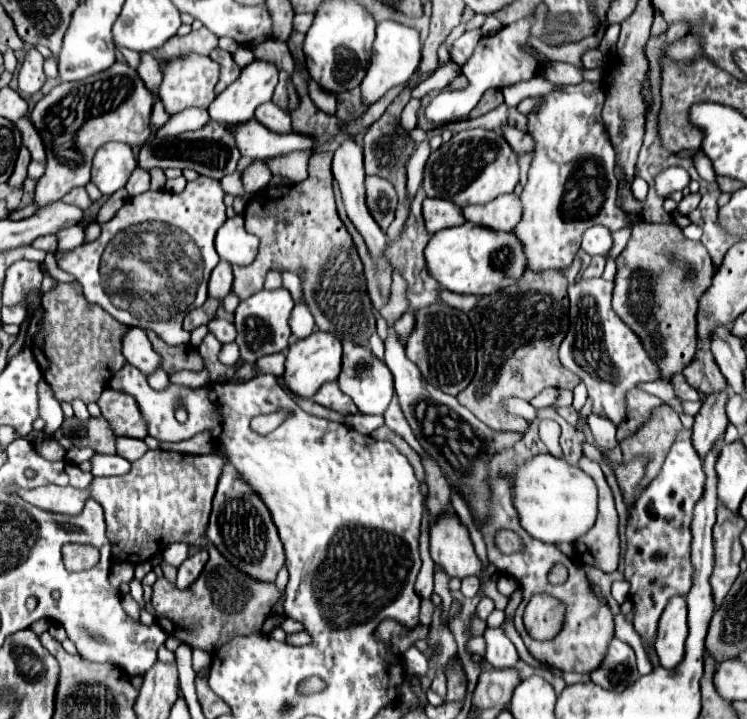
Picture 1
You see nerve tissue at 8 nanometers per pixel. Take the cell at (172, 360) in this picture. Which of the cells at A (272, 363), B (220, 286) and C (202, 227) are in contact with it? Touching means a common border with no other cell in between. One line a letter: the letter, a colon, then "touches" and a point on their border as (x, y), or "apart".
A: apart
B: apart
C: touches (163, 339)

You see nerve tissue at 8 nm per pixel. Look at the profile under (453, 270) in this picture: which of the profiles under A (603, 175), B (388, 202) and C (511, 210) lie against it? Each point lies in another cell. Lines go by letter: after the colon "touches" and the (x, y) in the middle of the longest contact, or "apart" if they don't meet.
A: touches (523, 248)
B: apart
C: touches (489, 227)

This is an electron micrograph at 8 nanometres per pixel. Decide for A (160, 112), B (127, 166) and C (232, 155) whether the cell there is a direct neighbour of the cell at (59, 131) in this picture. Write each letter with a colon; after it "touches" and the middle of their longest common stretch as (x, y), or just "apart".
A: touches (151, 111)
B: touches (103, 145)
C: touches (145, 142)

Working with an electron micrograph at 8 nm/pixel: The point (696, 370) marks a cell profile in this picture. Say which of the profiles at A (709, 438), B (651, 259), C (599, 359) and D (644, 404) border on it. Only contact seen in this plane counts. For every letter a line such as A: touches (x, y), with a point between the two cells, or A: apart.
A: touches (716, 393)
B: touches (691, 360)
C: apart
D: apart

